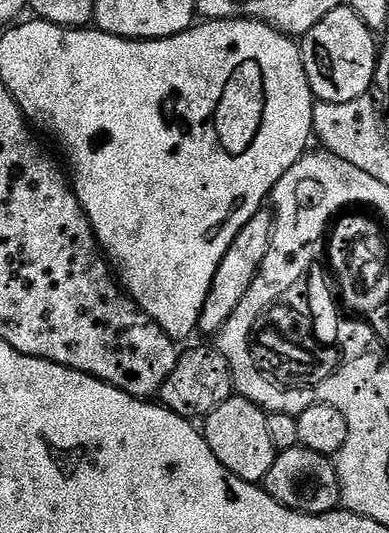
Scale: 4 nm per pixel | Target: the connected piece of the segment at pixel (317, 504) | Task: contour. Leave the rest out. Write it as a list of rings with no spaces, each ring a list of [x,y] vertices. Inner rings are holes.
[[[300,446],[277,454],[277,460],[265,475],[263,487],[271,498],[275,498],[275,502],[292,512],[302,512],[308,516],[338,511],[341,504],[341,487],[334,461]]]

